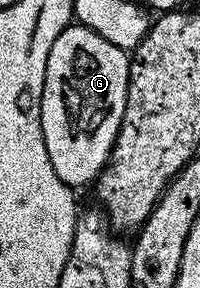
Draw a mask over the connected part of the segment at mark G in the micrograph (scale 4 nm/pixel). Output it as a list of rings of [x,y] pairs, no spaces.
[[[72,24],[64,28],[61,36],[57,36],[57,40],[53,40],[53,48],[49,48],[49,60],[45,64],[45,88],[41,96],[41,132],[45,136],[45,148],[49,148],[49,161],[53,164],[53,172],[57,172],[57,176],[61,176],[65,185],[72,188],[90,187],[103,171],[103,167],[107,165],[113,144],[117,140],[117,132],[121,128],[121,120],[125,116],[125,100],[129,92],[130,71],[131,59],[128,51],[120,48],[116,42],[105,40],[105,36],[93,32],[90,26]]]

